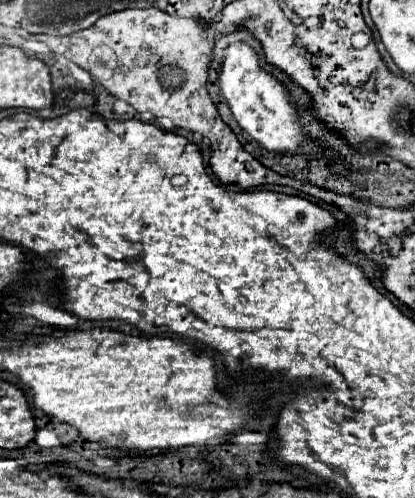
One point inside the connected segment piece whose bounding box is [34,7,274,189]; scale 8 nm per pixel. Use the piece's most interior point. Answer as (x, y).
(159, 63)

